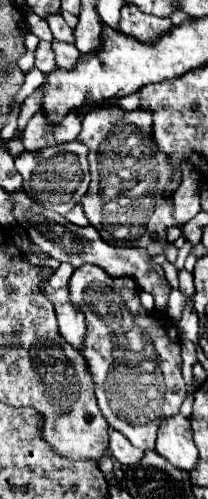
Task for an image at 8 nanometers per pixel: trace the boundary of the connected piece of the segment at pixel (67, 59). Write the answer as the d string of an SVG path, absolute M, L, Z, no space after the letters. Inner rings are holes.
M52 40L52 50L56 54L56 64L60 68L74 68L78 62L78 48L74 48L74 44L62 44L60 40Z

